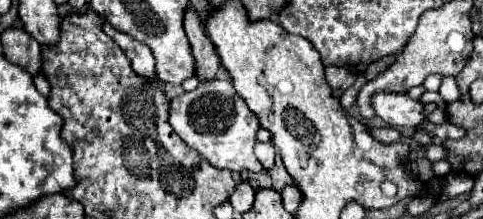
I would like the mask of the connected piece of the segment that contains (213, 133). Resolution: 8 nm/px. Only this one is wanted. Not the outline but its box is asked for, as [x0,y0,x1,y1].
[170,78,264,172]

